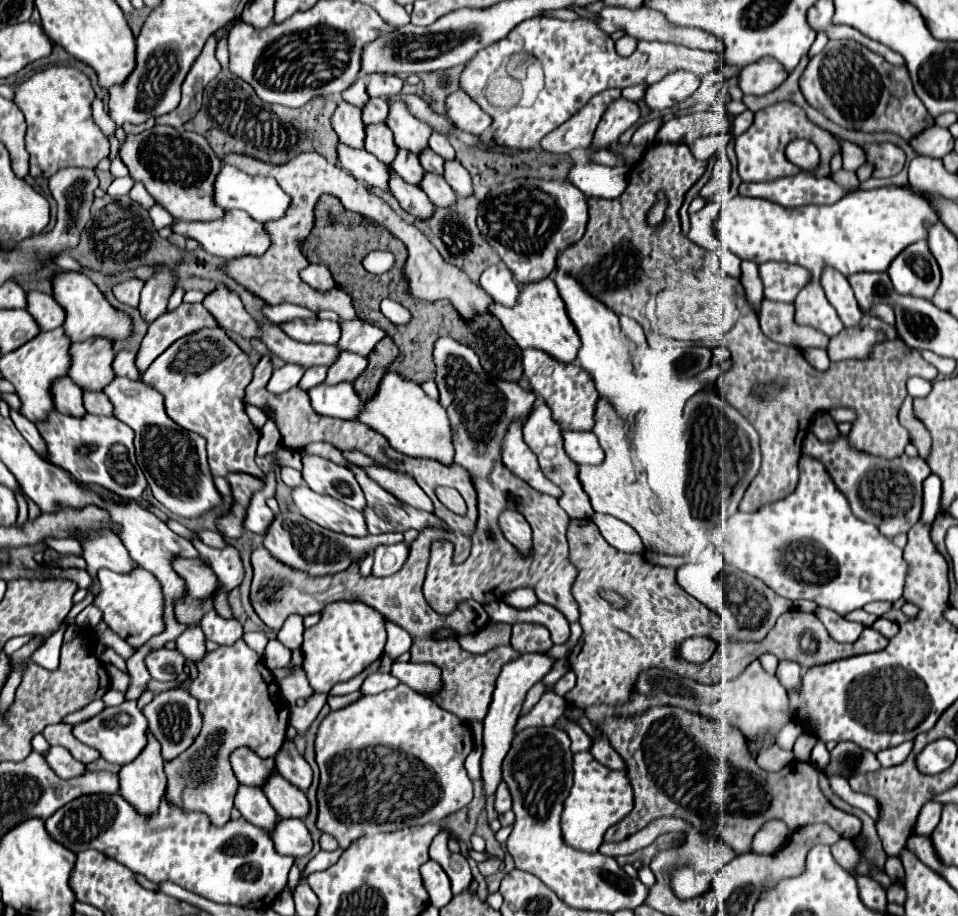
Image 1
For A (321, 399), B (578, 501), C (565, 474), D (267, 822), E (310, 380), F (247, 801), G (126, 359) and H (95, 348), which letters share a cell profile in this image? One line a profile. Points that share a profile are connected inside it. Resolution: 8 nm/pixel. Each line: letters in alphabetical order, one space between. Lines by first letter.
A
B C
D F
E
G
H

